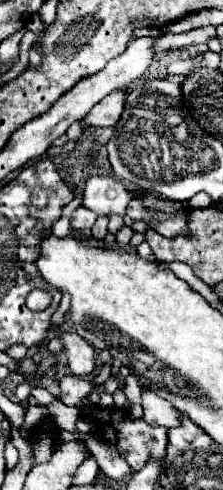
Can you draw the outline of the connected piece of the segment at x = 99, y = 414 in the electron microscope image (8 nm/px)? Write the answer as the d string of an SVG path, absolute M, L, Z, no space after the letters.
M100 405L84 411L88 421L92 423L92 433L96 437L102 437L108 445L112 445L120 457L126 459L126 463L134 469L140 471L148 459L164 459L166 455L166 445L168 445L168 429L166 427L154 427L148 425L144 419L134 419L128 411L110 407L102 409Z

